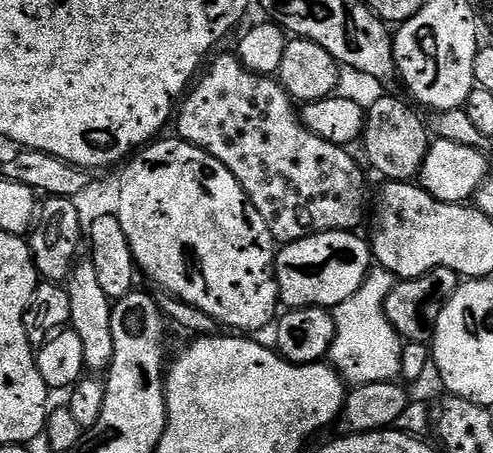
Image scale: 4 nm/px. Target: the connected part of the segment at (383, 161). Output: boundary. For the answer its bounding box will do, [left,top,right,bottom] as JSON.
[360,95,432,181]

